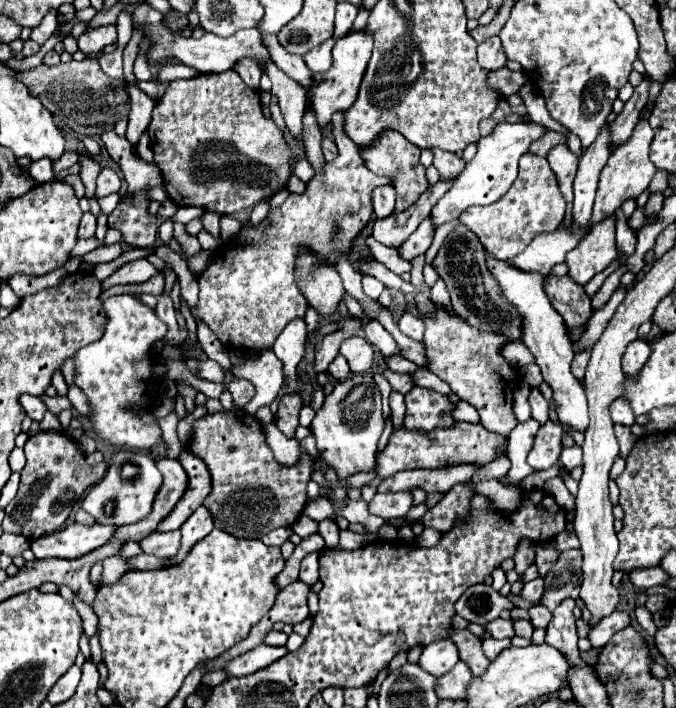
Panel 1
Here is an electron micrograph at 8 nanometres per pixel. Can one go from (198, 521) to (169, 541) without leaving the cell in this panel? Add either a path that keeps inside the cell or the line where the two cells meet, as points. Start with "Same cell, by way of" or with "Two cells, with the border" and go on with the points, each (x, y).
Two cells, with the border (171, 559), (172, 557), (175, 557), (182, 548), (182, 534), (180, 530)

